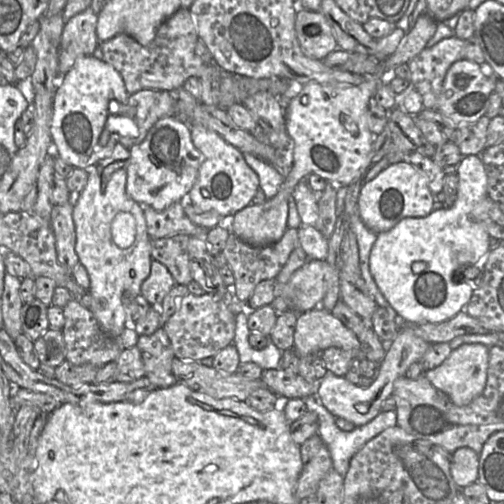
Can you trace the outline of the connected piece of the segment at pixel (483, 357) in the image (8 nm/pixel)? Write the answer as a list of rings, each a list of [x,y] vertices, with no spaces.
[[[463,344],[451,351],[438,367],[423,372],[437,389],[457,406],[465,406],[479,396],[486,385],[489,347]]]

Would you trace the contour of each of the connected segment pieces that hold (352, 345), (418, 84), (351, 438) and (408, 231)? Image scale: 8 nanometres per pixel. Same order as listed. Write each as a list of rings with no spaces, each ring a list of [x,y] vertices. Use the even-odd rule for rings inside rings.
[[[322,306],[298,314],[294,332],[294,350],[301,355],[320,355],[329,347],[352,353],[359,360],[367,359],[358,337],[331,311]]]
[[[454,35],[441,40],[430,48],[425,47],[410,60],[411,83],[421,95],[424,108],[437,110],[446,73],[452,64],[462,59],[466,59],[466,41]]]
[[[317,396],[302,398],[308,411],[318,416],[318,435],[326,444],[333,468],[344,478],[349,469],[351,458],[372,438],[387,428],[397,425],[397,410],[380,412],[365,425],[352,431],[342,431],[336,425],[336,417],[318,400]]]
[[[479,155],[463,156],[459,164],[457,165],[458,192],[454,204],[447,209],[433,210],[429,215],[425,217],[406,217],[400,220],[393,228],[388,231],[377,233],[376,241],[372,247],[370,253],[369,267],[371,275],[373,276],[378,288],[397,312],[400,321],[403,324],[419,324],[419,323],[441,323],[451,319],[457,315],[460,311],[465,310],[465,306],[469,302],[473,291],[476,287],[476,282],[481,277],[481,273],[484,270],[485,264],[488,259],[488,255],[491,250],[490,236],[485,229],[482,222],[478,222],[473,216],[473,209],[482,199],[488,197],[487,186],[487,173],[484,164]]]

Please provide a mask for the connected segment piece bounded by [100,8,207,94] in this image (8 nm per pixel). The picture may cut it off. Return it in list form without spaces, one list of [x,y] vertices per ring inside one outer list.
[[[180,8],[159,26],[154,40],[147,46],[142,46],[130,35],[122,33],[100,42],[100,47],[103,60],[119,72],[129,94],[143,89],[175,92],[183,87],[189,77],[200,78],[207,66],[195,53],[198,38],[190,10]]]

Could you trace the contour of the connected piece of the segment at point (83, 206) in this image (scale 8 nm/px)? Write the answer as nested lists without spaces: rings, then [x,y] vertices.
[[[96,166],[85,169],[88,173],[84,189],[75,195],[73,222],[75,252],[85,267],[92,296],[91,311],[102,330],[118,338],[126,326],[127,306],[141,294],[141,284],[151,269],[151,239],[147,232],[143,206],[126,193],[126,168],[114,171],[110,177],[99,173]]]

